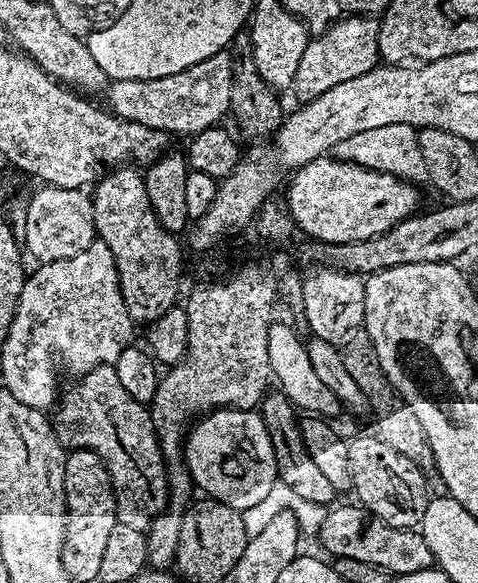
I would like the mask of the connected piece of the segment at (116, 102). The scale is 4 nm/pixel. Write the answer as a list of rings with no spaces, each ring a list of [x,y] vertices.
[[[226,52],[214,54],[172,76],[113,79],[104,91],[105,105],[116,118],[144,124],[153,130],[163,130],[171,136],[193,136],[204,132],[210,126],[219,125],[223,121],[221,118],[230,114],[234,58],[228,55]]]

